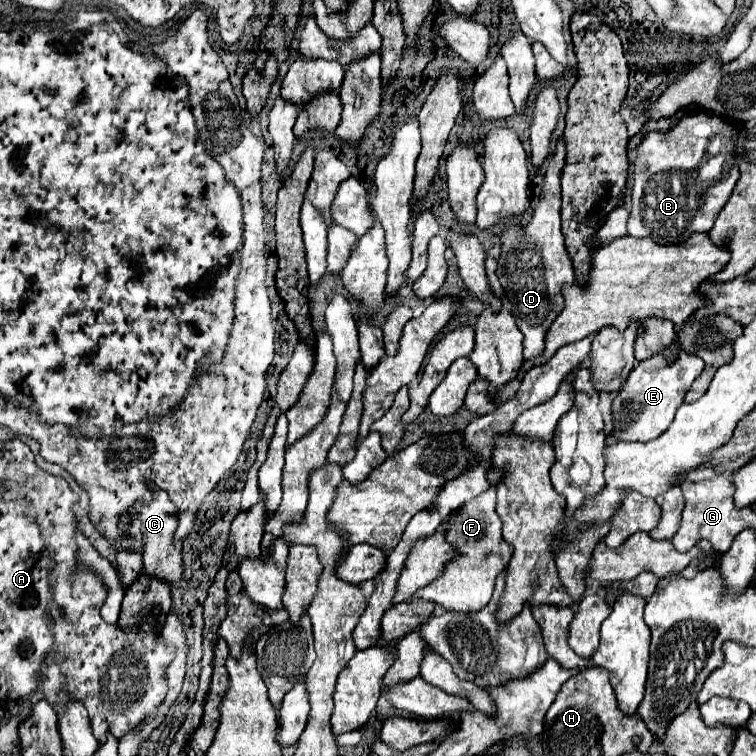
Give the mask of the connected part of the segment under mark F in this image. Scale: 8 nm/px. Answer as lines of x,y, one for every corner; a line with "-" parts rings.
491,486
479,498
469,500
457,512
449,514
445,518
445,524
447,538
451,546
455,546
461,552
461,556
447,564
443,576
435,578
431,584
421,588
419,596
437,602
445,610
479,612
483,606
489,604
495,588
495,578
501,574
501,570
507,568
513,556
513,546
509,546
501,536
501,520
495,512
495,488

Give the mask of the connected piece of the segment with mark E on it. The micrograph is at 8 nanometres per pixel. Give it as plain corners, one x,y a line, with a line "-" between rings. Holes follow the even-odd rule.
679,348
677,362
671,366
667,366
661,356
653,356
645,362
639,362
631,370
623,390
617,394
617,402
621,402
621,406
613,408
613,412
611,412
609,438
617,440
617,442
619,440
649,442
649,440
657,438
673,422
677,408
683,404
685,392
689,390
693,380
701,374
701,370
703,370
701,358
693,358
693,356
685,354
681,348
-
625,402
629,402
629,404
625,404

